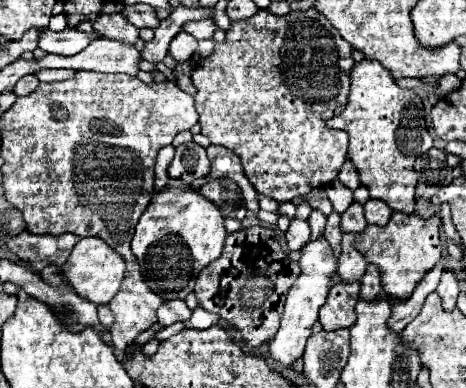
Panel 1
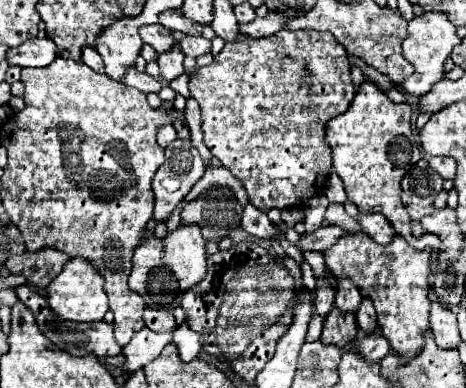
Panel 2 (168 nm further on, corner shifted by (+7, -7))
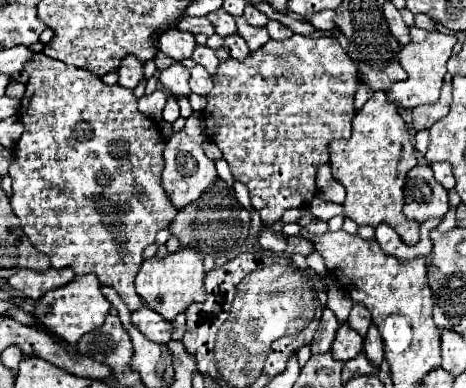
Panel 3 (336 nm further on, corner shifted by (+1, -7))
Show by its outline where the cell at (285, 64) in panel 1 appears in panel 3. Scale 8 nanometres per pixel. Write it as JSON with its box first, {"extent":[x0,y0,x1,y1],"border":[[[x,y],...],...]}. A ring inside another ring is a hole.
{"extent":[203,35,357,225],"border":[[[293,35],[285,41],[269,41],[267,45],[263,45],[259,51],[251,53],[245,61],[223,61],[219,65],[217,75],[213,75],[213,91],[207,95],[207,107],[203,111],[203,119],[207,125],[207,135],[209,139],[221,149],[223,159],[229,163],[233,177],[237,181],[241,181],[243,185],[247,185],[249,195],[251,195],[251,205],[253,209],[259,211],[263,225],[273,225],[277,221],[281,221],[281,215],[291,209],[291,207],[307,207],[315,197],[317,197],[317,187],[315,187],[315,173],[317,167],[323,163],[329,163],[329,143],[335,139],[347,139],[351,135],[351,119],[355,115],[355,107],[353,107],[353,95],[357,89],[357,67],[355,63],[349,59],[349,55],[343,51],[343,47],[339,45],[339,41],[335,37],[305,37],[305,35]]]}

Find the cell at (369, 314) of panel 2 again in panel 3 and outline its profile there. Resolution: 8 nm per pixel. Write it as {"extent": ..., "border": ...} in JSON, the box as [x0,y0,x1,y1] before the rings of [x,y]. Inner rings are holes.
{"extent":[363,325,383,369],"border":[[[375,325],[369,327],[369,333],[367,333],[367,339],[365,339],[365,349],[363,349],[365,357],[371,361],[373,367],[381,369],[383,365],[383,341],[381,341],[381,335],[379,335],[379,329]]]}

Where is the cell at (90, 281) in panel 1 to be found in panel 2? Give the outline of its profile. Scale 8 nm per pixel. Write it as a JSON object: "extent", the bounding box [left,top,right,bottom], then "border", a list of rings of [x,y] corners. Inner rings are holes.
{"extent":[47,259,109,321],"border":[[[69,259],[61,275],[57,275],[57,279],[47,287],[49,307],[69,321],[101,321],[109,309],[103,283],[105,279],[97,275],[97,269],[91,263],[85,263],[85,259]]]}

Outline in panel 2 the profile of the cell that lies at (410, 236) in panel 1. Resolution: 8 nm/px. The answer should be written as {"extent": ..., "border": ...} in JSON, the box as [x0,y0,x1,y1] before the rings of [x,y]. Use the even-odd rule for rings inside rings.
{"extent":[323,231,431,357],"border":[[[363,231],[343,235],[331,249],[323,251],[325,265],[335,277],[349,277],[359,287],[361,295],[371,297],[377,309],[377,323],[389,339],[391,349],[403,357],[413,357],[423,347],[423,333],[429,327],[429,277],[431,277],[431,251],[417,251],[401,235],[391,243],[379,245]]]}

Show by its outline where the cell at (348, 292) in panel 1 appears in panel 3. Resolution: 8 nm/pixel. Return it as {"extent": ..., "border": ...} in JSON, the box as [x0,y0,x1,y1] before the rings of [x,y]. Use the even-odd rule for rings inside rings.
{"extent":[331,323,363,361],"border":[[[343,323],[335,335],[331,355],[339,361],[355,359],[363,351],[363,337],[359,337],[357,331],[353,331],[347,323]]]}

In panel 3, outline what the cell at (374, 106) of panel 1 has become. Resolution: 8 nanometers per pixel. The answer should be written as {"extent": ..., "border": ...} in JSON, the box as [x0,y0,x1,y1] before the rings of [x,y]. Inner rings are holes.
{"extent":[329,91,419,245],"border":[[[383,91],[373,93],[363,109],[355,113],[351,137],[331,143],[329,165],[333,177],[343,183],[347,191],[347,199],[343,203],[343,215],[347,219],[353,219],[357,225],[371,227],[387,223],[397,231],[403,243],[415,245],[419,241],[419,223],[401,213],[405,175],[417,165],[417,159],[407,125],[397,107],[387,101]]]}

